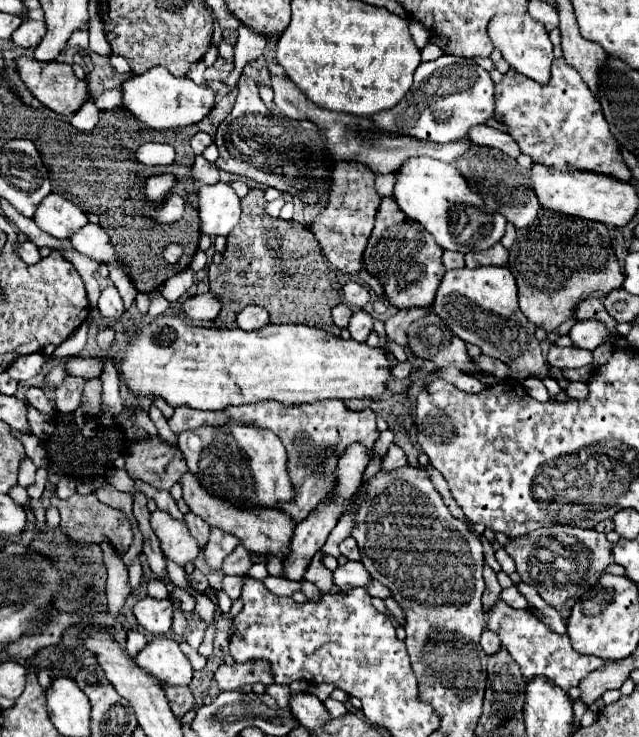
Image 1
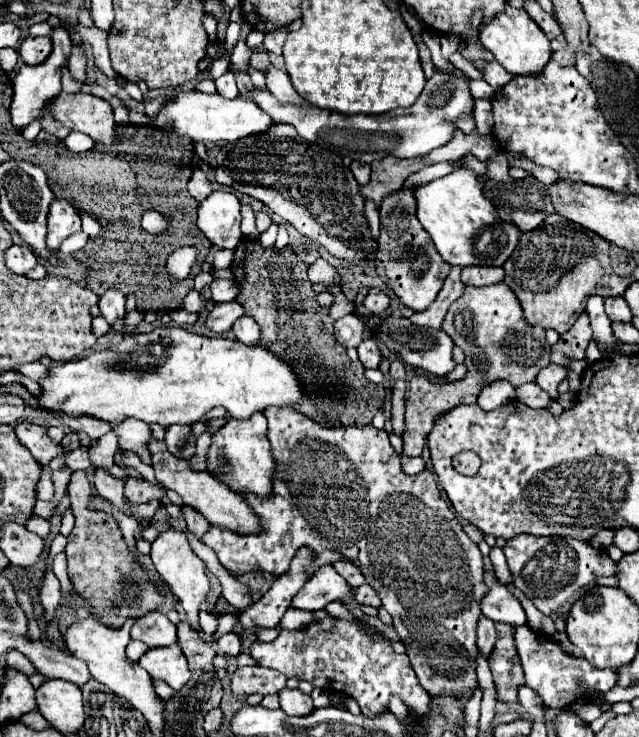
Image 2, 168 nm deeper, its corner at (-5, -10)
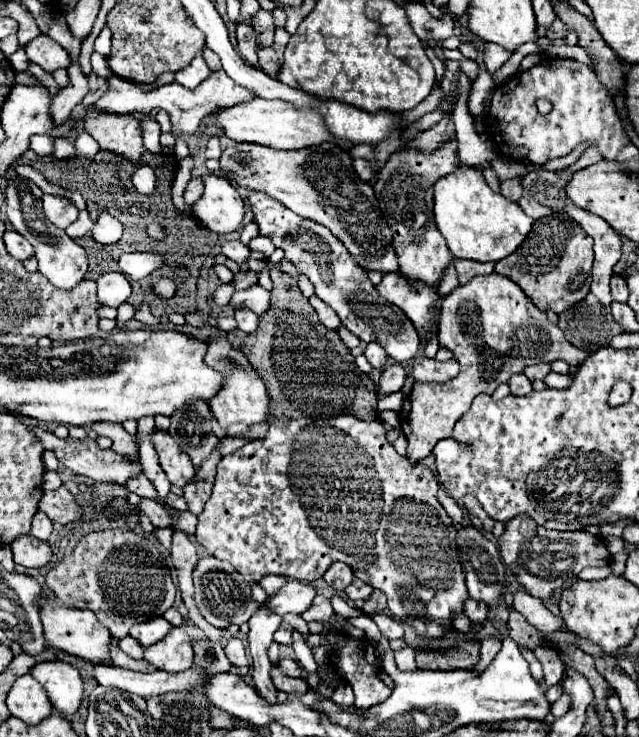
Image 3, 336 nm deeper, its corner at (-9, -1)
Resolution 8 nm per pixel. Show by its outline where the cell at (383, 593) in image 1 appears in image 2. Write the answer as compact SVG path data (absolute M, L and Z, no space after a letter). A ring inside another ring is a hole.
M365 583L365 585L357 587L357 591L355 591L355 595L353 595L353 597L355 597L361 605L371 605L371 607L379 607L379 605L381 605L377 591L375 591L369 583Z

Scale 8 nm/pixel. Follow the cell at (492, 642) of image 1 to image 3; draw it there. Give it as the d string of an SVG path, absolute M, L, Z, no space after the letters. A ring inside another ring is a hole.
M473 598L465 600L465 614L471 622L483 622L489 616L489 608L483 602L475 602Z

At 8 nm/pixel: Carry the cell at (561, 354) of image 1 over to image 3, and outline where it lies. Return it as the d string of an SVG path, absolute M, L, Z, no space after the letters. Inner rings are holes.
M535 364L535 366L527 366L527 368L523 370L523 374L525 374L531 382L533 382L533 380L543 380L549 372L551 372L549 364Z

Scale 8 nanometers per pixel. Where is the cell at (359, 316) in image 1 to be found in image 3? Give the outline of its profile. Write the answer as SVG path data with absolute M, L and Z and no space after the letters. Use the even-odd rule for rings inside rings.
M377 342L367 344L367 348L365 348L365 358L369 360L369 364L371 364L375 370L383 370L383 368L389 364L389 358L387 358L385 350L383 350L381 346L377 346Z

